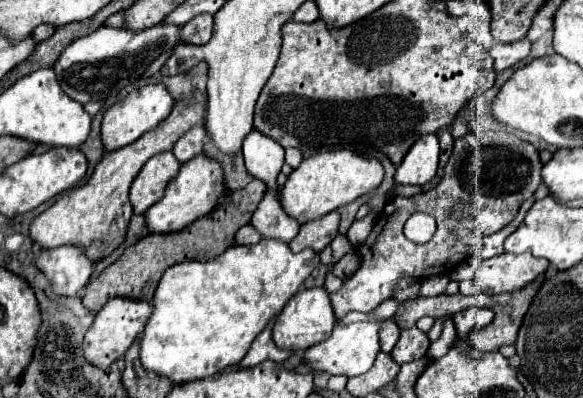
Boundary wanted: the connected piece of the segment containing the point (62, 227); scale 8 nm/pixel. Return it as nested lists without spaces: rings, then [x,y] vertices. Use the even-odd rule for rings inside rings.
[[[198,93],[198,97],[190,97],[190,101],[178,101],[174,105],[174,113],[158,125],[158,129],[152,129],[150,133],[142,135],[138,141],[130,143],[128,147],[108,151],[102,161],[96,165],[92,177],[88,179],[86,185],[74,187],[72,191],[64,193],[52,207],[48,207],[44,213],[40,213],[32,225],[30,225],[30,239],[40,247],[40,249],[56,249],[60,245],[74,245],[84,251],[84,255],[92,261],[98,263],[104,257],[108,257],[114,249],[118,249],[128,231],[128,223],[132,217],[132,205],[128,201],[128,189],[142,169],[142,165],[162,153],[170,151],[178,137],[186,133],[192,125],[204,119],[206,111],[206,97]]]

